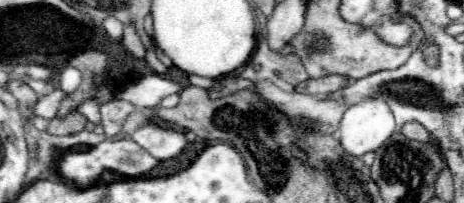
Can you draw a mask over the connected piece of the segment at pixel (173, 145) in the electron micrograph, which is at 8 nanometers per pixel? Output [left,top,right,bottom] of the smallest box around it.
[131,125,187,161]

